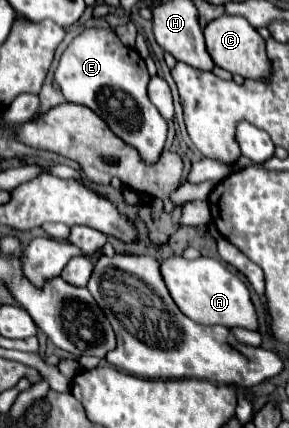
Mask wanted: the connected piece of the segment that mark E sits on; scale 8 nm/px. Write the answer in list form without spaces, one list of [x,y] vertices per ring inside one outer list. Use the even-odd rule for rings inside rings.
[[[86,28],[64,50],[54,74],[64,98],[88,106],[124,142],[136,146],[148,164],[156,162],[166,142],[166,120],[148,98],[150,74],[138,50],[124,46],[112,28]]]

